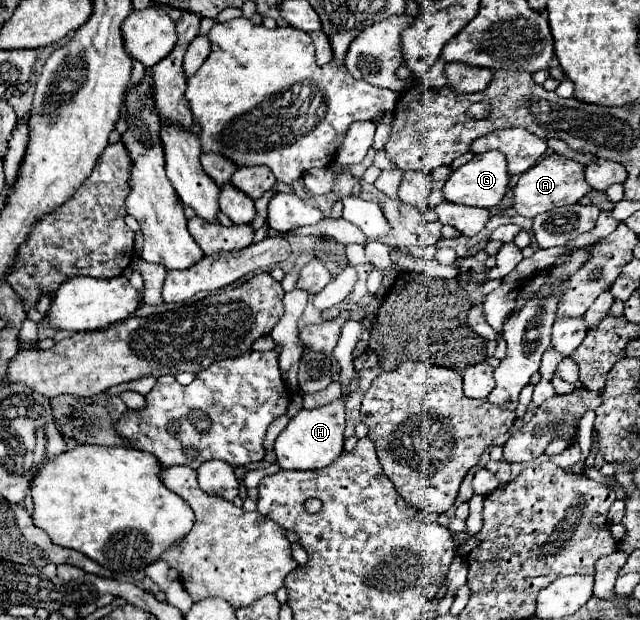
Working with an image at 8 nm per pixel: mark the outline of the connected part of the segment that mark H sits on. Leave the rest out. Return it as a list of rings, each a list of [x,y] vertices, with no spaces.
[[[342,397],[318,409],[302,409],[296,413],[288,427],[278,435],[274,449],[282,469],[322,469],[328,467],[340,453],[344,443],[344,401]]]

